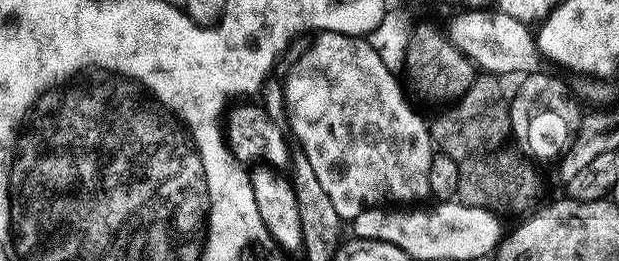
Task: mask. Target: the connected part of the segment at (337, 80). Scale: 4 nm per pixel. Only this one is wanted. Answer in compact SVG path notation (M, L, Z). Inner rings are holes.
M321 31L314 36L311 47L304 50L306 59L299 63L290 81L290 105L288 115L294 116L294 124L289 128L294 142L305 149L305 157L309 157L309 165L313 165L313 173L317 173L317 181L321 181L325 193L329 193L329 201L333 201L333 209L337 209L340 219L344 221L354 220L359 213L367 207L380 205L411 205L414 199L431 199L430 167L433 158L431 151L431 135L427 132L427 123L407 104L395 75L390 71L384 59L378 56L366 38L357 35L342 35L337 31Z

